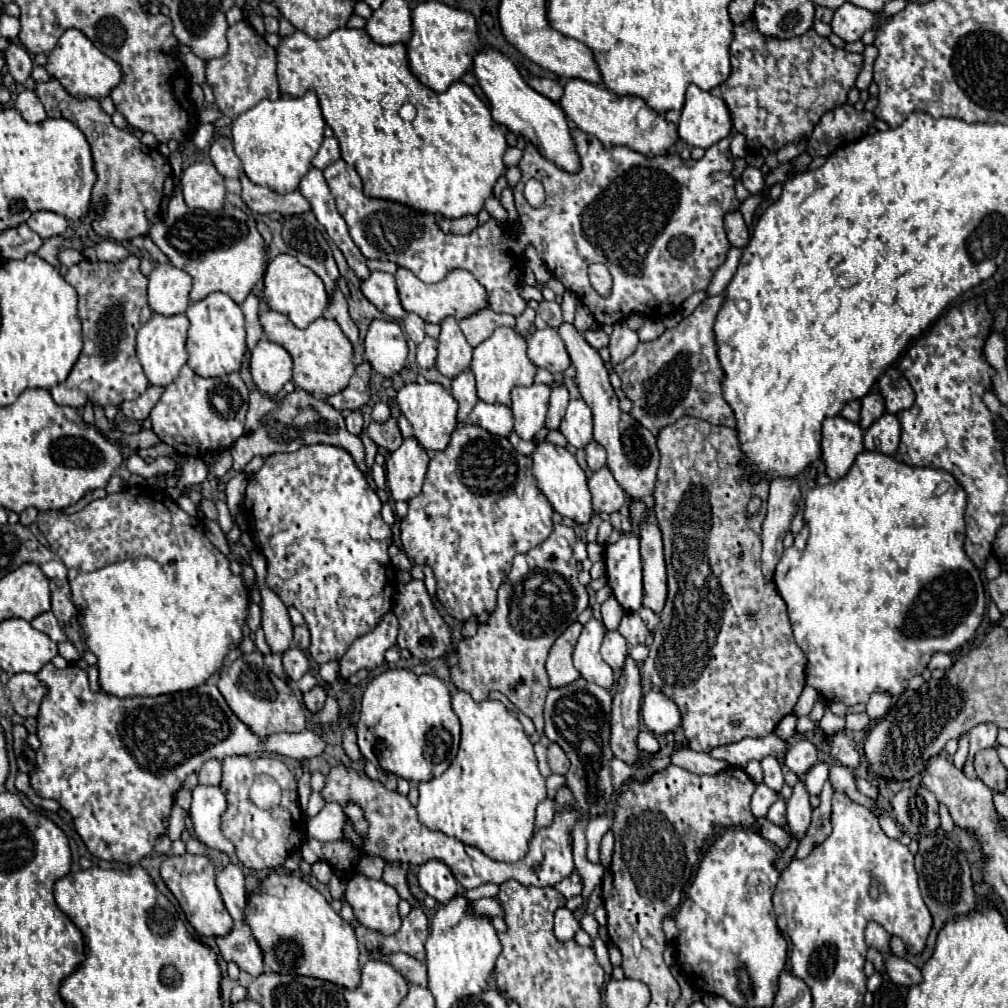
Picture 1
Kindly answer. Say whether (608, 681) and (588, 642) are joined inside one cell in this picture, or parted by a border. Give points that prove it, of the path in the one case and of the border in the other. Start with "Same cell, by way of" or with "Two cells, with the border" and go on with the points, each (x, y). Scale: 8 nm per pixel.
Same cell, by way of (585, 655)

